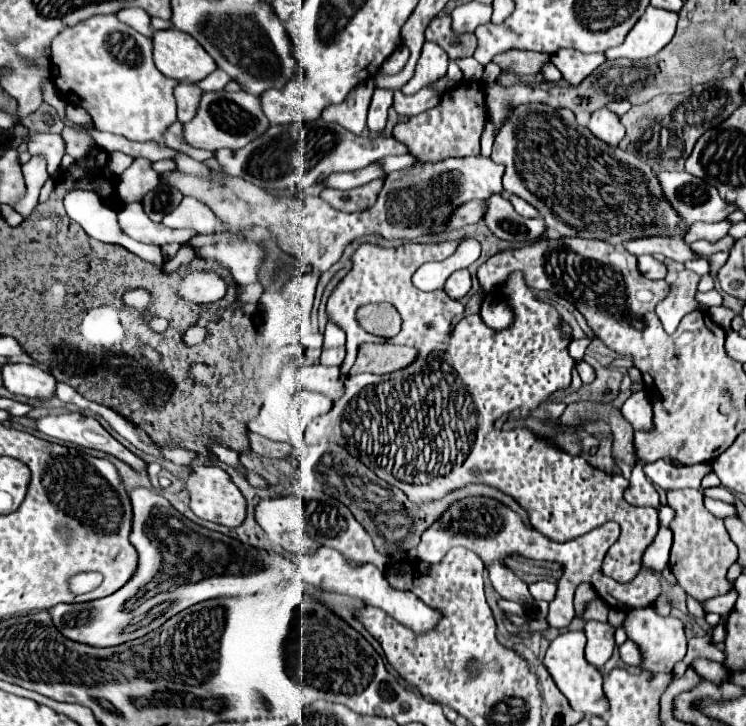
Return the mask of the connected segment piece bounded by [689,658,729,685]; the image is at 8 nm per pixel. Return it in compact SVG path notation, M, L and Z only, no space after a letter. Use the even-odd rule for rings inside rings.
M699 658L698 662L693 662L689 667L692 667L703 679L716 685L723 683L729 676L728 671L720 663L705 658Z

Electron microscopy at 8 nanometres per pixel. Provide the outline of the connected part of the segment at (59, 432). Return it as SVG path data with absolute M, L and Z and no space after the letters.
M81 413L47 415L37 419L35 427L49 437L115 455L117 459L131 465L135 471L141 471L145 467L145 461L131 453L125 445L121 445L109 431L105 431L95 417L87 417Z

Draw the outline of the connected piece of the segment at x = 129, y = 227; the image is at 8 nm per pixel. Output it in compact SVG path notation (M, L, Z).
M129 203L119 211L119 223L121 229L143 243L151 243L151 245L167 245L167 243L179 243L185 245L189 239L193 239L195 235L199 235L197 231L189 231L189 229L169 229L161 223L153 223L151 219L147 219L141 203Z

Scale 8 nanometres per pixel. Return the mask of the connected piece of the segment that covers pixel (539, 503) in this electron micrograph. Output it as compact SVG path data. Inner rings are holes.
M445 241L437 245L407 243L401 247L385 249L373 243L365 243L353 255L353 267L345 279L335 287L327 301L329 321L337 323L347 333L347 351L357 353L359 345L375 343L375 335L363 331L355 313L361 305L367 303L391 303L401 319L403 329L397 337L389 339L391 343L405 343L419 349L419 359L415 365L391 373L391 375L355 375L341 377L345 383L345 393L333 403L331 411L317 417L309 429L309 443L313 441L333 441L343 445L351 455L359 457L367 467L371 467L381 479L403 489L413 503L439 499L455 487L463 487L471 481L489 483L501 491L513 495L529 511L531 525L553 541L571 541L591 527L601 525L603 521L617 521L621 525L621 535L617 545L609 548L602 563L602 572L613 577L619 583L629 583L641 571L641 555L645 547L653 543L659 531L657 509L653 507L633 507L623 499L627 481L623 475L605 473L591 467L583 457L573 457L559 449L553 443L545 443L527 427L515 427L509 431L495 429L495 419L511 411L529 411L545 401L553 391L563 389L571 383L573 359L567 351L571 337L561 331L561 315L549 303L539 301L525 284L521 273L509 275L500 294L511 306L515 321L511 327L495 331L487 327L479 315L469 315L457 321L463 313L463 305L447 297L445 291L423 293L411 283L411 275L427 261L443 261L457 249L455 241Z

